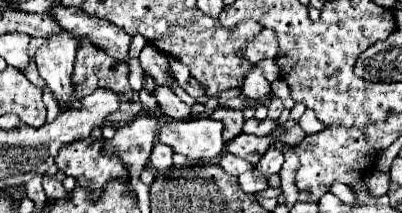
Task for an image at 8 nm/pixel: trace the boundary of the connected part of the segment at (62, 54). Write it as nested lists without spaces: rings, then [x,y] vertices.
[[[59,34],[55,38],[47,38],[47,44],[41,46],[35,54],[35,64],[41,78],[45,80],[53,98],[59,104],[67,104],[65,110],[79,110],[81,106],[81,98],[75,94],[71,82],[75,52],[75,40],[69,34]]]

